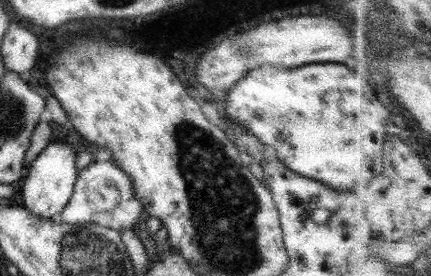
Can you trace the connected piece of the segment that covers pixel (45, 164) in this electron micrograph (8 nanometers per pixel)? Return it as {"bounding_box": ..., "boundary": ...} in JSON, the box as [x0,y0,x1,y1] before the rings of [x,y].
{"bounding_box":[21,141,78,221],"boundary":[[[55,141],[55,143],[48,144],[32,161],[29,174],[21,189],[22,207],[34,213],[36,217],[44,219],[44,221],[46,219],[56,220],[72,197],[74,183],[78,175],[77,154],[76,149],[65,141]]]}

